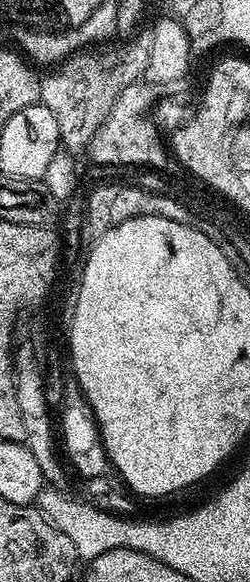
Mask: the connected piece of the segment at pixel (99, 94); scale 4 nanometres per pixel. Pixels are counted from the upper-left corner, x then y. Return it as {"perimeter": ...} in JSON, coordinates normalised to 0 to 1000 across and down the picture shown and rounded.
{"perimeter":[[[576,46],[564,48],[528,65],[528,67],[488,77],[440,77],[416,82],[404,82],[396,88],[404,91],[368,91],[384,88],[364,88],[352,84],[328,84],[312,88],[308,91],[292,93],[284,98],[268,98],[260,105],[240,108],[216,120],[204,120],[200,125],[184,132],[180,129],[156,137],[156,175],[184,186],[196,187],[200,192],[212,194],[212,198],[224,201],[224,211],[228,220],[240,222],[240,239],[236,244],[280,261],[288,263],[312,263],[312,258],[328,256],[340,258],[356,246],[368,241],[372,232],[388,225],[388,222],[400,218],[404,211],[420,206],[420,203],[432,198],[432,189],[444,182],[444,175],[452,175],[472,163],[500,153],[500,149],[516,143],[532,143],[532,139],[576,136],[588,127],[584,122],[592,119],[592,112],[600,112],[600,105],[608,101],[608,79],[612,79],[612,65],[608,65],[608,53],[600,46]]]}

